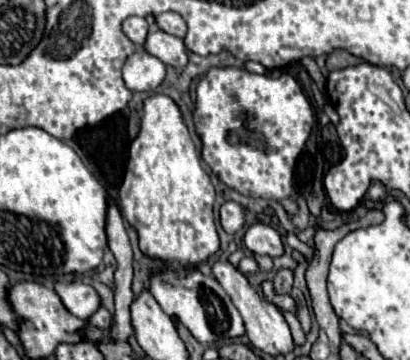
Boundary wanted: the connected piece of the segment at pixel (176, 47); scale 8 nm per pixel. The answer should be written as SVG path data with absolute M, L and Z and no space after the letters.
M163 31L149 33L143 43L143 51L161 59L165 65L173 65L173 67L187 65L187 49L183 45L183 39L177 39Z

